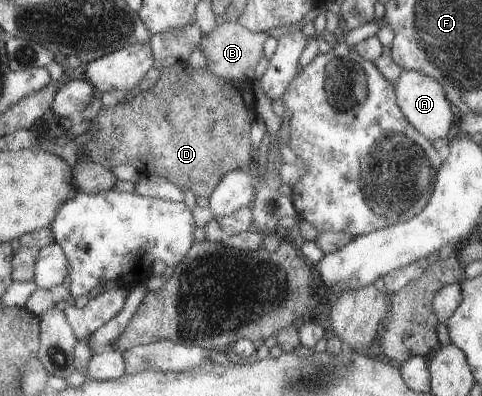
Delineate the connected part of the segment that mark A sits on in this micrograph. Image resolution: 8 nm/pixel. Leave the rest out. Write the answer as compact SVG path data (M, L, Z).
M402 70L393 85L396 103L402 111L402 115L422 137L426 137L432 142L434 139L446 139L451 135L455 128L457 114L451 108L444 90L439 87L439 83L435 79L419 71Z

